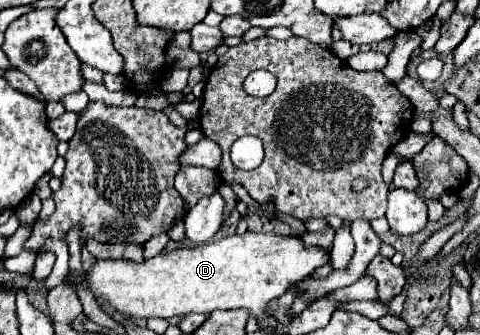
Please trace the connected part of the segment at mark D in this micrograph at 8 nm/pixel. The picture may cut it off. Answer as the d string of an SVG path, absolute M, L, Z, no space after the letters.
M245 233L193 249L161 253L143 263L127 259L95 261L85 279L95 295L109 301L113 309L131 319L211 313L215 309L240 307L259 319L265 303L281 297L293 283L307 279L315 269L327 265L329 255L331 253L323 247L307 247L299 235Z

